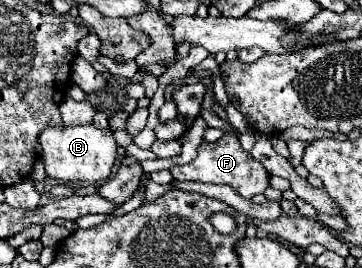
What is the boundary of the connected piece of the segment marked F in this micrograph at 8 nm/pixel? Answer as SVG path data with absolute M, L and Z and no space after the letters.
M225 134L225 138L221 138L213 144L201 142L197 158L185 166L173 166L171 172L173 172L175 180L229 184L243 198L253 198L255 194L263 194L265 188L269 186L269 172L265 170L265 166L261 162L253 160L253 156L247 150L243 150L243 146L239 144L239 138L233 134Z

